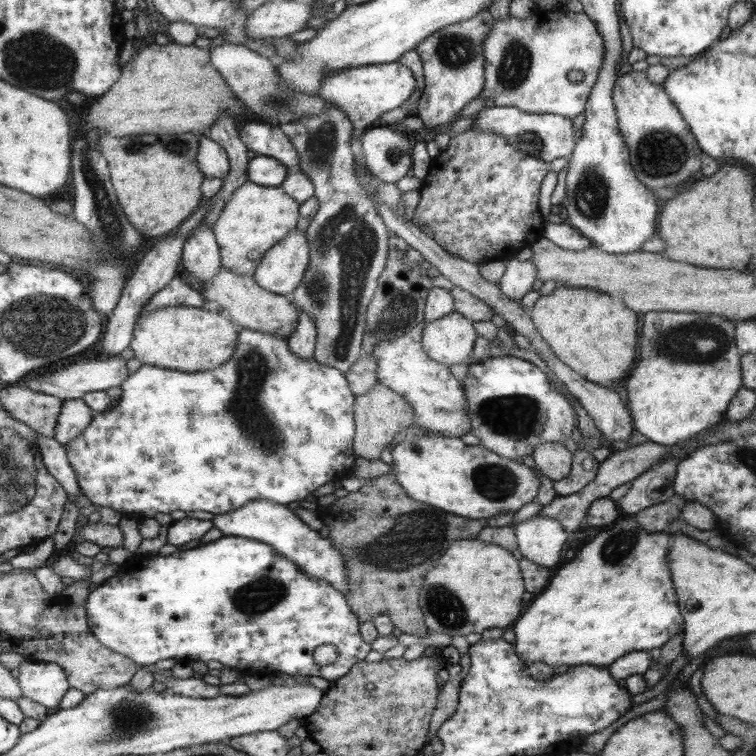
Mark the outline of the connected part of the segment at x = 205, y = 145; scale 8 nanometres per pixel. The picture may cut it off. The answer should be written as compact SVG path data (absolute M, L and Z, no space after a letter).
M204 134L200 136L198 165L205 176L224 179L230 168L227 152L214 140Z

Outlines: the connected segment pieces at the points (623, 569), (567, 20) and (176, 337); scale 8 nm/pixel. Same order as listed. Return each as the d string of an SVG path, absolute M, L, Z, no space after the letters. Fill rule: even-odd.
M626 516L624 520L620 520L616 524L612 524L605 531L598 533L594 540L590 541L584 548L578 552L578 556L572 562L566 562L562 568L558 568L558 572L550 578L546 590L536 595L530 601L527 612L519 617L519 622L511 628L516 636L513 644L515 652L523 662L544 662L548 666L556 668L556 666L579 666L579 664L591 664L592 666L610 666L615 660L632 651L650 651L660 648L666 644L674 635L683 630L683 614L682 606L678 601L678 594L675 592L674 581L671 579L670 564L667 561L667 552L671 547L672 539L668 532L650 533L643 529L634 516Z
M559 7L550 12L536 10L528 19L518 19L508 15L506 19L495 20L493 30L484 42L486 56L486 85L483 97L494 100L494 104L504 107L523 109L524 112L536 114L560 114L568 118L576 118L586 110L587 99L590 98L594 83L602 70L606 49L598 25L581 13ZM581 70L584 72L582 82L570 82L568 72Z
M167 306L138 317L129 347L134 351L134 358L140 360L142 364L175 369L179 372L204 372L204 370L218 368L230 360L236 352L239 334L240 327L225 313L211 312L203 307Z

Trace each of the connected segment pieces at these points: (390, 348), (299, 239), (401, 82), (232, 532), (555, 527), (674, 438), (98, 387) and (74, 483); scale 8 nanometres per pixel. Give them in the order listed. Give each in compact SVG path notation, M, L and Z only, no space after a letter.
M425 322L404 336L377 341L372 355L376 357L377 382L406 398L415 410L417 430L426 428L442 437L460 438L471 432L471 418L466 415L467 397L450 368L431 360L423 347L422 333Z
M296 228L263 256L252 277L268 292L290 296L303 282L310 260L310 241Z
M397 61L390 64L371 64L347 68L325 74L321 80L319 97L337 106L353 124L352 136L361 140L366 128L375 125L384 113L403 107L416 88L416 79L410 68Z
M254 500L254 502L244 504L244 508L214 516L212 522L226 536L244 536L244 538L264 540L266 544L272 544L271 547L276 549L276 552L293 560L305 573L330 581L344 596L349 591L347 590L345 562L339 549L329 538L323 538L319 531L308 527L296 515L296 510L290 510L288 506L276 504L272 500Z
M537 515L518 523L514 530L517 548L524 558L546 568L560 562L560 552L568 540L568 533L558 521Z
M693 312L643 313L644 336L640 336L640 360L624 380L634 427L650 441L678 445L706 433L723 422L731 401L743 388L743 352L735 340L735 321L728 317Z
M121 356L116 358L94 358L94 360L81 360L77 363L58 371L44 374L28 383L23 383L24 387L34 390L34 392L50 393L63 401L71 399L81 399L83 394L92 391L106 391L108 388L121 386L122 382L129 376L126 360Z
M44 435L37 436L37 443L41 457L47 463L46 470L48 473L52 474L58 484L62 485L64 490L72 496L83 495L81 494L79 478L76 477L71 461L68 460L66 447L60 444L55 437Z

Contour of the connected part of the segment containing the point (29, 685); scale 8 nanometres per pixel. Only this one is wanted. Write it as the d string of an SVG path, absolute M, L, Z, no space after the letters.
M27 658L18 667L18 676L24 696L56 710L71 687L66 670L51 661L36 661Z

